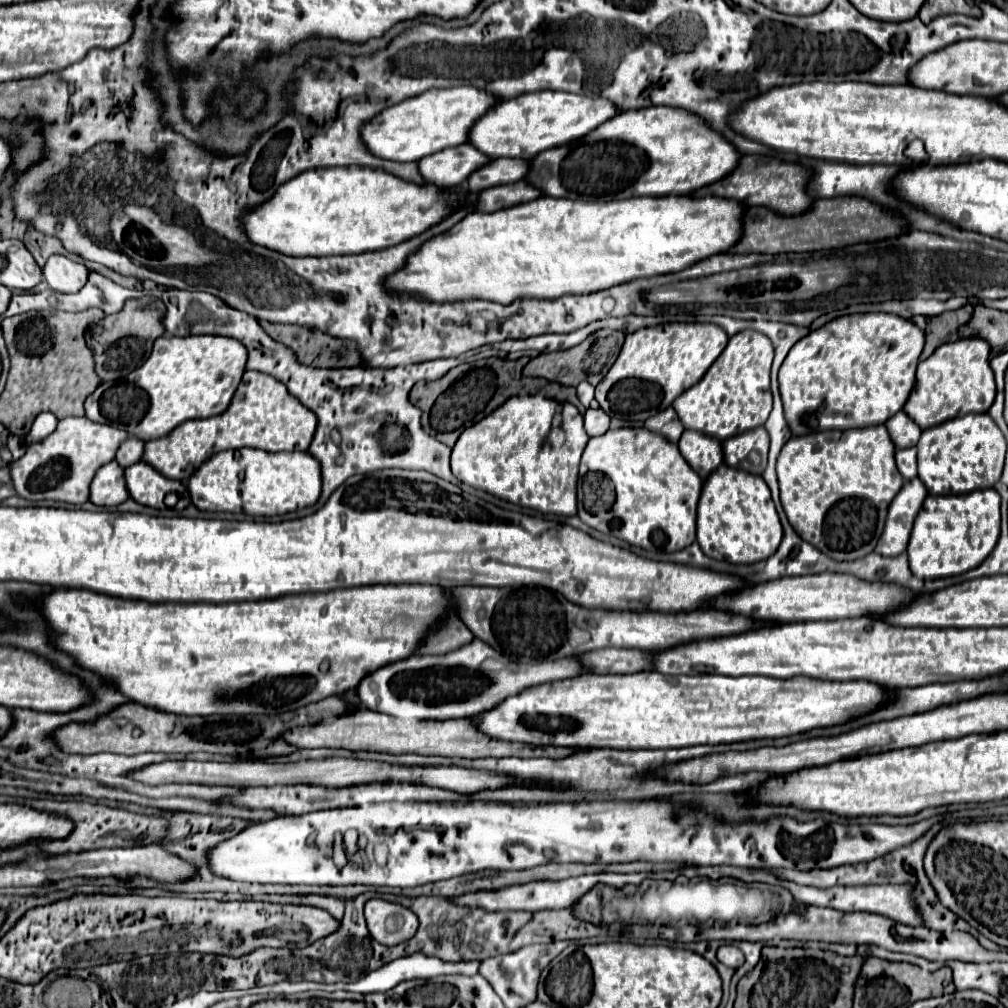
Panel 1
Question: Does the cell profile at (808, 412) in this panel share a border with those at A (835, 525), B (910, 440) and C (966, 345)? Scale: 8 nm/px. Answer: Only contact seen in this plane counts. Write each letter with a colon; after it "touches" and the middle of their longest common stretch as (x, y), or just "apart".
A: touches (838, 429)
B: touches (893, 415)
C: touches (913, 387)

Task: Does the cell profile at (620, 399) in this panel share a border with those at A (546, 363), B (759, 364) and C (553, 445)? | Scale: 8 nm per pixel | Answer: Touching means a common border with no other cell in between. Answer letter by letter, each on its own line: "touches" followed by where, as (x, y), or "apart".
A: touches (616, 358)
B: touches (705, 372)
C: apart

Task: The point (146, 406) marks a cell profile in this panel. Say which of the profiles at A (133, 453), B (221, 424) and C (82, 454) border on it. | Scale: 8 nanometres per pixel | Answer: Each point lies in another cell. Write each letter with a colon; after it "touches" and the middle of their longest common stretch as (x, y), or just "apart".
A: touches (137, 438)
B: touches (201, 418)
C: touches (107, 424)

